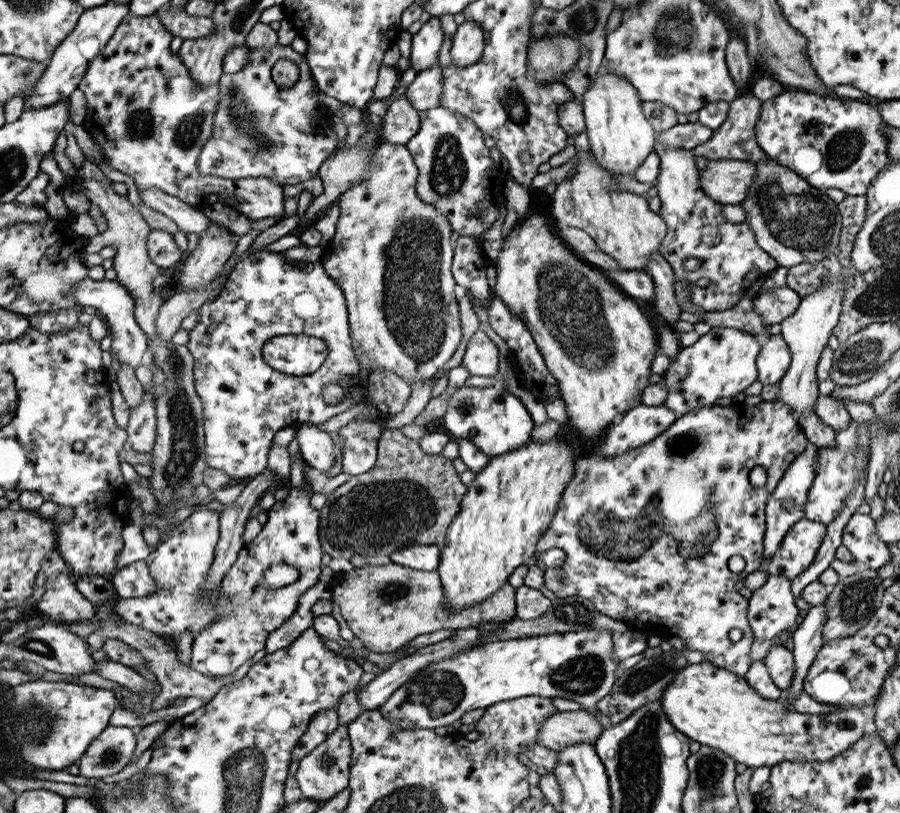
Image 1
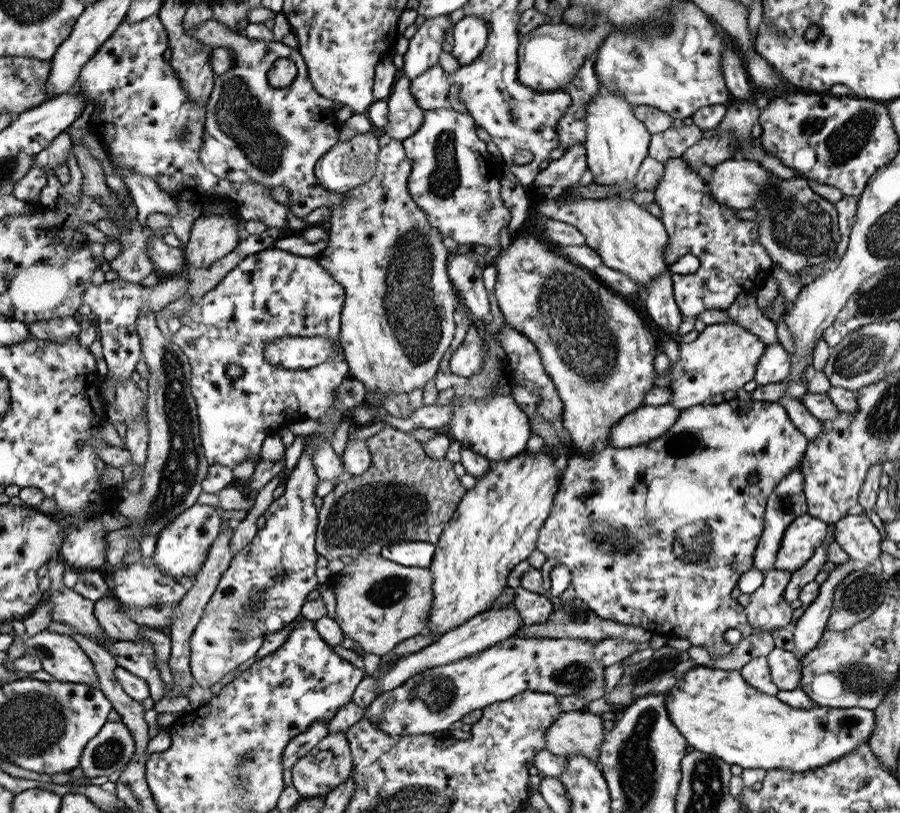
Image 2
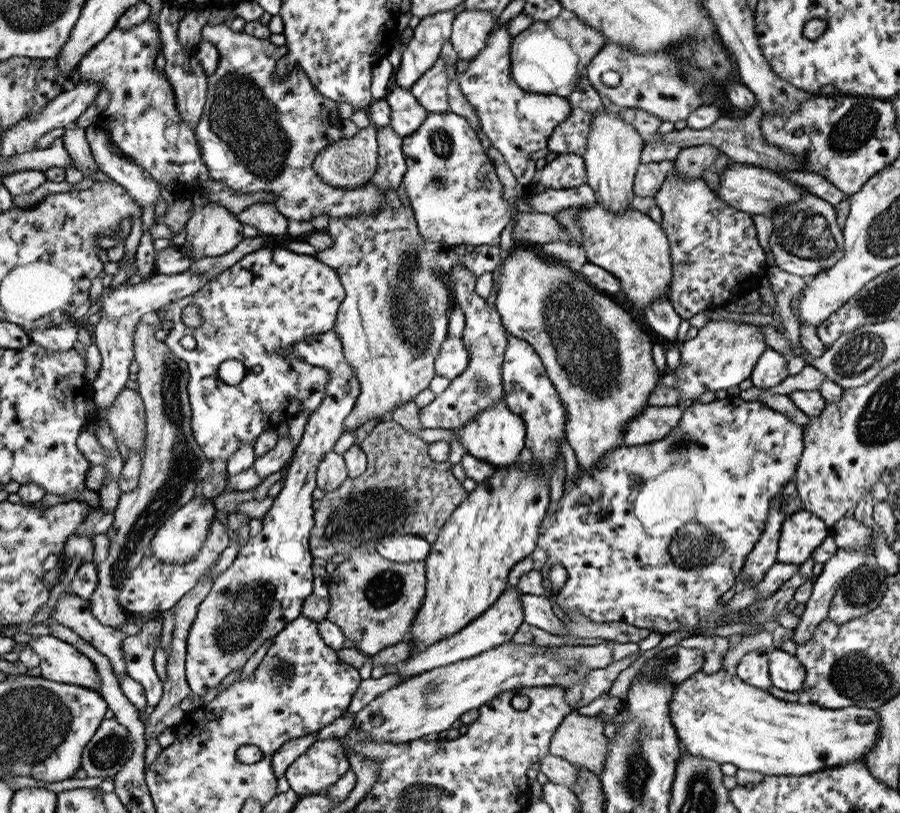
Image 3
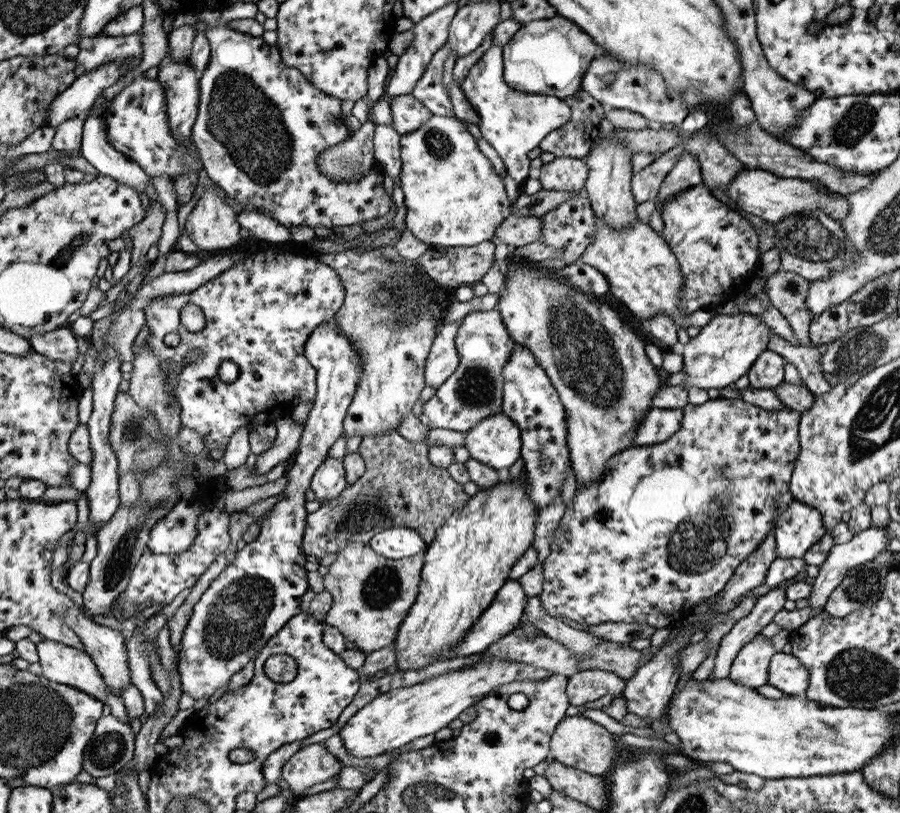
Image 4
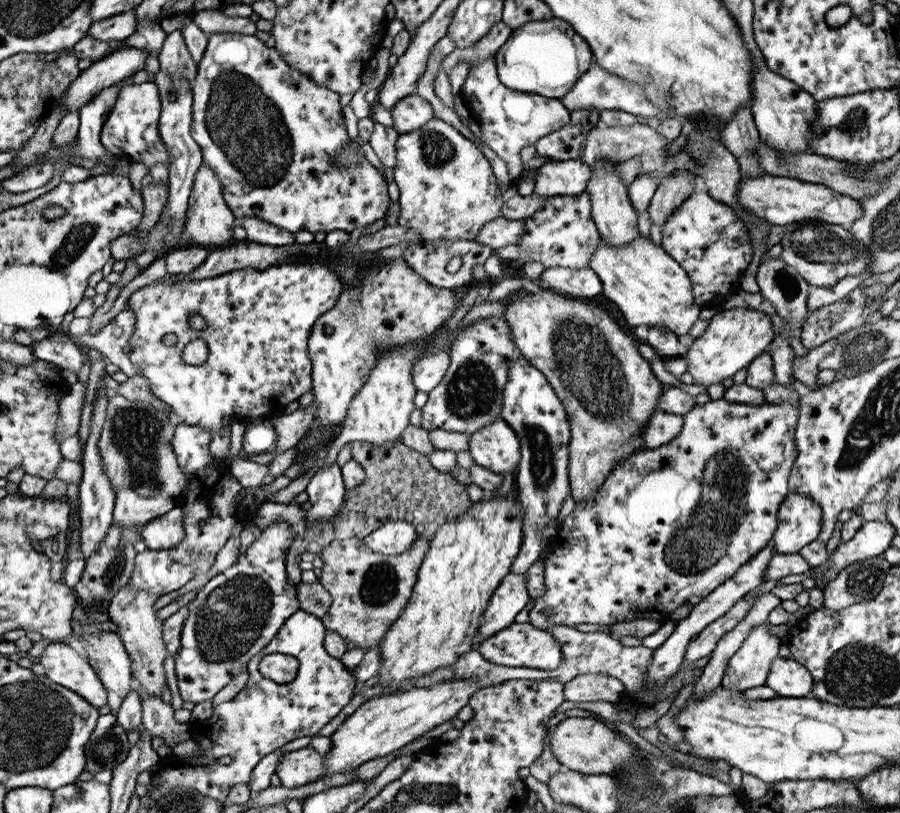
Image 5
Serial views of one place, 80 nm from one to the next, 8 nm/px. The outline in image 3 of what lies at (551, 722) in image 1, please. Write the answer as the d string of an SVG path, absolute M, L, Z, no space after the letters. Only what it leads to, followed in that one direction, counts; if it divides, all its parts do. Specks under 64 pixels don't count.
M568 713L554 731L549 744L549 754L562 758L576 768L584 767L596 774L604 770L608 755L609 738L604 735L605 724L597 716Z

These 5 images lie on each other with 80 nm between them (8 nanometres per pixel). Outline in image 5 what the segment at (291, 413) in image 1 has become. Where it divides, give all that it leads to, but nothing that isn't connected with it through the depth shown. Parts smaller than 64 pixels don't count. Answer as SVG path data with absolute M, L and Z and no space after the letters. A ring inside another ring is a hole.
M318 259L294 263L272 264L272 266L266 268L264 271L250 267L225 273L214 278L198 280L198 282L172 282L172 278L164 276L160 278L160 280L148 284L148 286L136 290L127 300L127 307L132 310L136 317L134 332L132 332L130 340L128 341L128 346L130 346L130 350L132 350L132 352L128 353L128 358L130 358L130 362L132 362L132 366L134 366L134 370L136 370L137 374L141 374L148 381L152 392L173 409L177 417L177 422L179 423L202 425L210 432L215 433L217 430L220 430L220 428L231 427L234 423L248 424L253 420L271 421L272 416L274 416L275 419L284 416L286 406L297 401L302 394L313 388L313 367L312 360L310 360L308 353L308 338L319 316L326 314L334 304L337 303L343 290L344 285L336 270L328 266L325 261ZM192 312L204 318L207 324L206 330L190 328L188 315L192 314ZM168 334L176 334L176 343L172 344L172 346L167 346L162 341L164 340L164 336L168 336ZM196 339L205 340L209 350L208 358L207 361L200 366L190 366L190 364L186 364L183 361L183 350L189 342Z

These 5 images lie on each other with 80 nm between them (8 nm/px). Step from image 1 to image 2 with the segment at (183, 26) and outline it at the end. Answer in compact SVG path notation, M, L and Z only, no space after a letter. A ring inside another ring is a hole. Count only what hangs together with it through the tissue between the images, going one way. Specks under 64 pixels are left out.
M214 18L203 22L200 26L197 26L195 30L192 30L190 36L194 36L194 38L204 42L205 44L213 44L216 47L227 48L231 50L231 56L233 56L233 65L221 75L217 75L216 79L213 81L213 92L209 96L209 100L207 102L207 112L206 114L206 123L205 123L205 142L204 147L201 149L200 160L201 164L209 170L210 173L213 173L216 177L228 180L230 183L248 183L248 182L256 182L260 183L264 186L270 186L270 188L284 186L284 188L288 188L288 192L290 192L290 210L294 216L303 219L308 216L312 211L317 208L322 208L325 206L331 211L336 211L340 204L344 203L345 196L343 194L330 194L328 190L318 184L318 180L315 176L314 166L316 166L316 162L334 146L334 142L338 140L338 118L336 118L336 110L334 110L335 106L332 106L332 102L330 99L322 96L321 93L317 91L314 87L313 81L311 78L308 78L309 70L306 70L306 61L304 57L301 55L301 52L298 52L298 49L294 49L288 47L282 41L265 41L265 40L254 40L251 37L247 37L246 35L240 35L234 29L231 29L229 26L222 24L214 20ZM281 59L290 59L289 63L294 63L294 80L291 80L290 87L282 87L276 88L272 85L268 77L268 72L272 70L274 63Z

